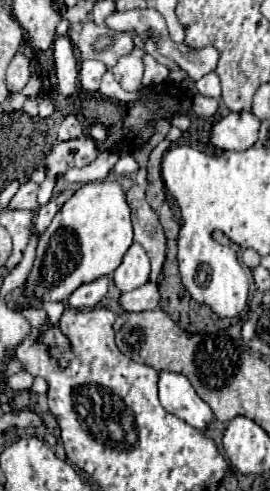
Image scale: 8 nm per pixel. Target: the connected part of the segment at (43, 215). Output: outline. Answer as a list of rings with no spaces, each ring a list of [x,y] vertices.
[[[50,200],[46,206],[40,208],[40,212],[38,212],[36,220],[34,220],[34,228],[38,230],[38,234],[42,234],[46,230],[46,226],[52,222],[56,212],[58,212],[58,204],[54,200]]]

